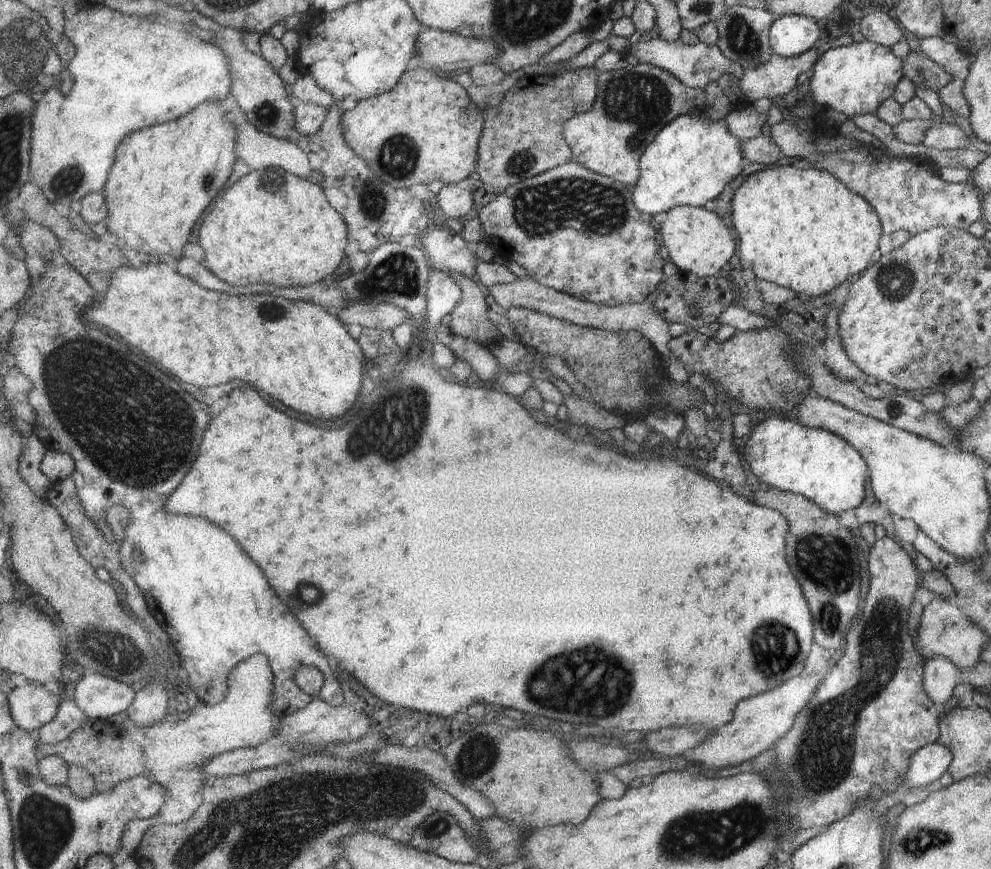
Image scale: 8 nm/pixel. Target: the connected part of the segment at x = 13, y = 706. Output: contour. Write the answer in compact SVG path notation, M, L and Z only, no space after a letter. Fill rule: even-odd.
M36 681L15 687L8 696L12 718L27 733L55 721L60 710L59 699L53 687Z

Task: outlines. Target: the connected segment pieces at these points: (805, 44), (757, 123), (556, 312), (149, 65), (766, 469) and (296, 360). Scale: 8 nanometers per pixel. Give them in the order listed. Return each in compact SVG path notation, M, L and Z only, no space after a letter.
M802 15L777 16L768 29L769 47L781 57L795 57L809 51L819 38L816 22Z
M745 104L740 110L730 110L724 120L728 131L743 142L762 134L767 115L759 114L752 104Z
M528 276L520 277L513 283L497 284L489 288L489 293L504 310L509 310L512 307L526 307L527 309L546 313L551 317L558 317L569 323L601 329L603 332L625 333L634 331L640 333L645 339L649 340L651 346L656 349L657 354L663 358L666 363L667 374L679 384L688 383L690 373L678 359L674 359L673 352L669 347L673 339L671 326L657 309L656 302L625 304L617 307L592 304L579 301L569 294L555 290L555 288L544 286L544 284L540 284Z
M67 2L64 4L64 12L66 17L66 26L64 35L74 42L76 47L76 58L69 64L67 68L73 70L75 74L75 88L65 96L58 88L51 87L39 102L36 103L36 110L32 117L32 138L31 138L31 165L30 174L32 182L42 189L42 193L51 203L62 203L70 205L71 202L82 201L85 196L92 193L101 192L107 184L107 178L116 164L117 146L123 142L123 138L135 130L143 130L147 126L153 124L163 124L169 120L177 120L185 114L190 114L195 108L198 108L206 101L219 101L232 95L232 76L233 72L230 64L230 57L215 42L205 42L201 38L195 38L193 34L186 32L182 26L169 24L166 21L157 18L153 22L147 22L145 17L135 17L116 12L114 9L108 8L105 4L97 3L89 4L83 2Z
M773 414L759 422L742 445L743 458L766 488L797 494L826 513L854 510L864 500L868 469L847 441L822 429L802 426L791 415Z
M154 259L144 268L120 267L113 274L104 300L89 307L87 320L115 330L133 348L159 362L159 366L183 382L207 388L231 380L245 380L285 406L323 420L343 416L351 404L355 404L364 382L366 357L362 346L324 307L271 294L229 296L209 292L195 280L181 276L175 268Z

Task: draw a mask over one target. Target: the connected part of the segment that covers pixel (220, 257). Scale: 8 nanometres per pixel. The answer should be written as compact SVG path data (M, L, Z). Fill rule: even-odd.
M269 168L261 171L250 171L249 176L245 175L241 177L230 188L227 188L225 192L221 193L215 200L215 207L211 206L207 210L207 216L201 225L199 231L199 245L202 247L205 253L206 268L215 277L220 280L225 280L233 286L250 286L257 284L269 284L277 286L278 288L297 287L302 285L313 285L316 283L325 282L329 276L335 275L337 268L341 266L341 262L345 260L348 243L351 240L348 232L348 226L345 225L342 215L329 204L324 188L321 188L319 184L313 184L309 182L305 177L299 177L293 173L283 171L281 168Z

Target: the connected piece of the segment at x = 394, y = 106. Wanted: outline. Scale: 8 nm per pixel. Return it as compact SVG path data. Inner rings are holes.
M412 66L396 88L386 94L358 101L357 106L342 117L342 130L347 143L371 166L377 177L395 189L428 185L437 180L444 185L459 185L477 170L478 151L485 128L486 114L470 98L468 90L457 84L455 78L443 78L422 66Z

